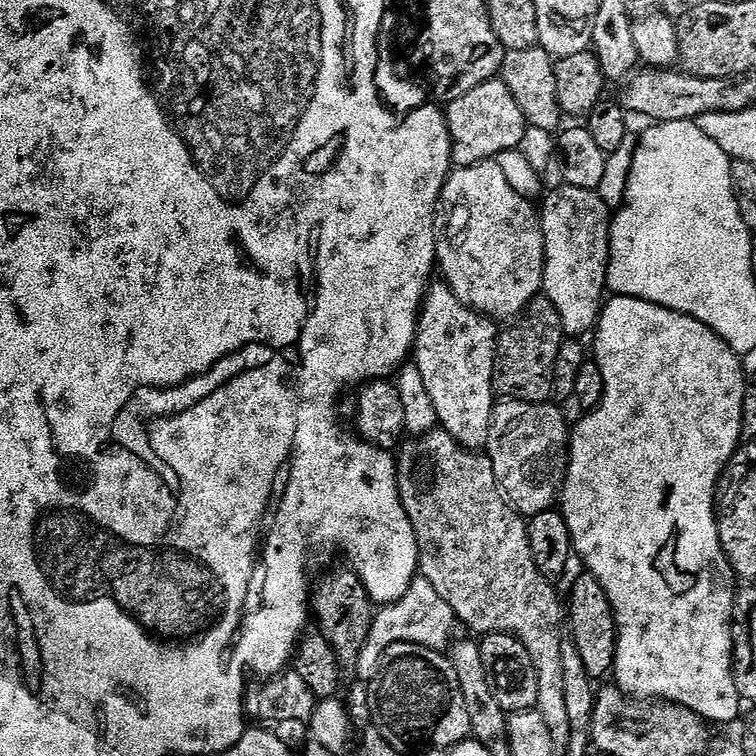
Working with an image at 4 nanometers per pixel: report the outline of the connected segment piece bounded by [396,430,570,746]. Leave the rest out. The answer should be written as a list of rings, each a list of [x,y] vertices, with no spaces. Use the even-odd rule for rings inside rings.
[[[433,430],[424,433],[422,436],[408,438],[399,445],[398,455],[396,456],[396,481],[398,482],[398,490],[402,498],[402,506],[406,510],[406,514],[410,518],[410,522],[414,526],[414,534],[418,542],[418,550],[420,551],[419,575],[423,579],[432,576],[430,586],[434,586],[434,590],[438,590],[438,598],[443,598],[450,606],[450,610],[454,610],[457,621],[461,625],[464,624],[468,628],[473,628],[479,634],[491,634],[493,632],[507,632],[509,636],[516,637],[517,640],[523,642],[526,650],[530,654],[532,664],[536,668],[538,682],[538,700],[536,708],[542,714],[542,718],[546,720],[552,735],[553,745],[564,746],[570,738],[570,721],[569,715],[564,716],[564,708],[566,706],[565,687],[560,688],[560,665],[562,664],[562,630],[560,630],[560,620],[562,624],[562,600],[556,597],[553,581],[547,580],[545,576],[538,570],[538,566],[534,562],[534,554],[530,550],[530,538],[528,537],[528,525],[525,517],[516,518],[520,515],[501,492],[498,482],[494,478],[494,466],[490,462],[490,458],[486,454],[471,448],[464,448],[463,445],[453,438],[448,432],[443,430]]]

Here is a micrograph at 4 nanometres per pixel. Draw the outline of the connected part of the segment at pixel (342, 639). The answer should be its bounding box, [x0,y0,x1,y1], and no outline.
[310,566,374,669]

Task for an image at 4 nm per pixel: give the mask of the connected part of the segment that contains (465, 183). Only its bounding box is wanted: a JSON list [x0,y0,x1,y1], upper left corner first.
[436,159,544,322]

